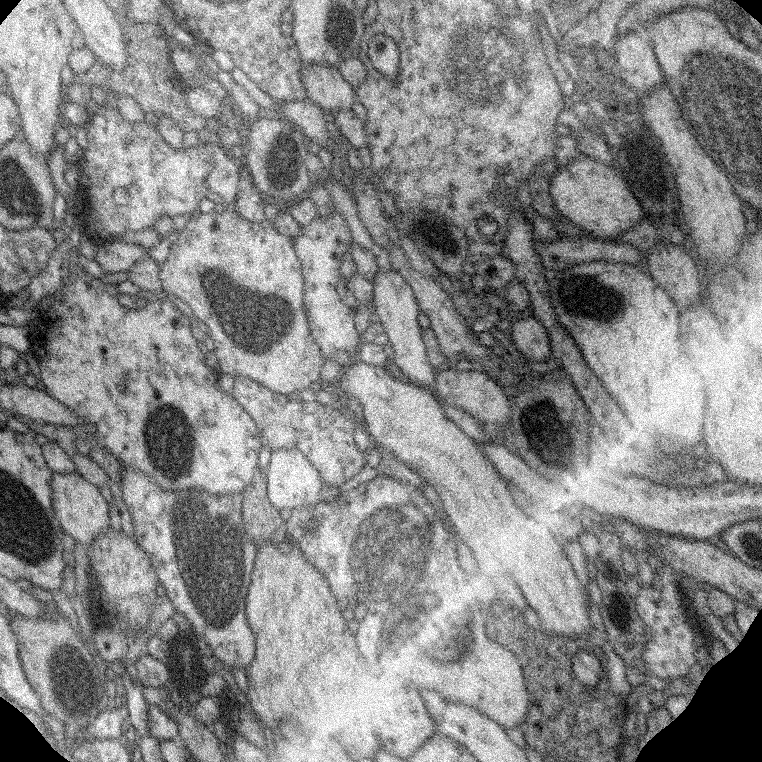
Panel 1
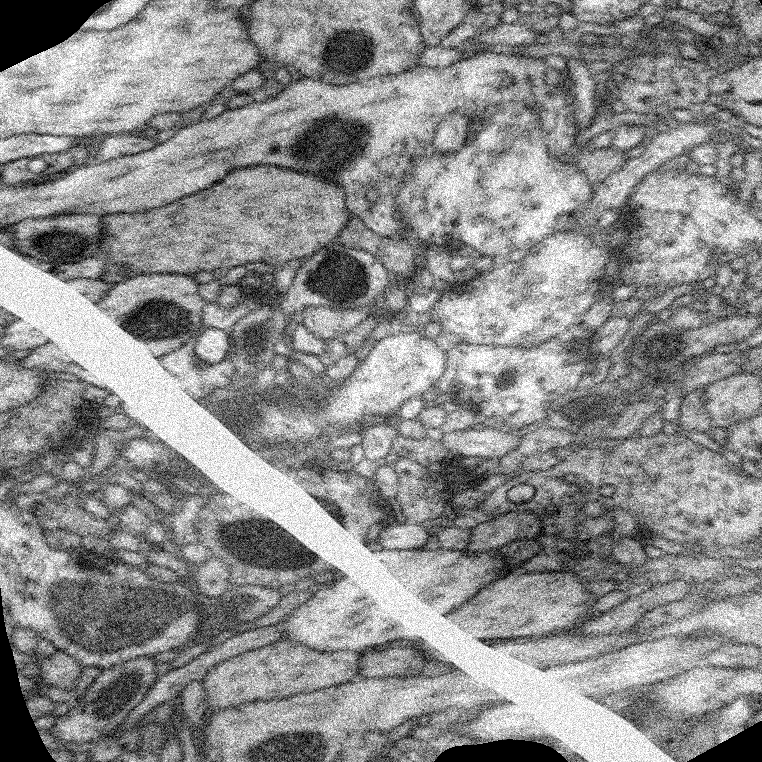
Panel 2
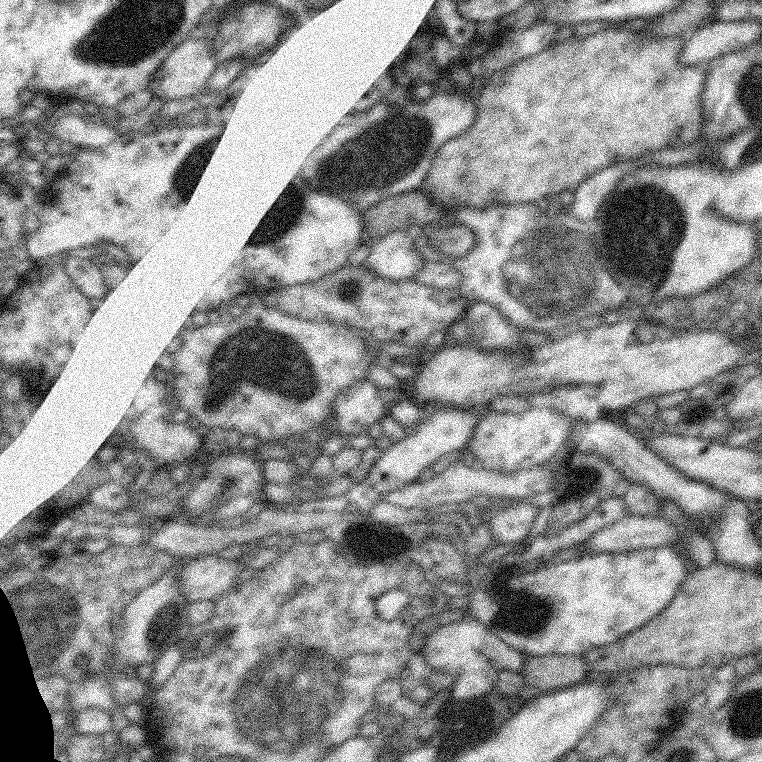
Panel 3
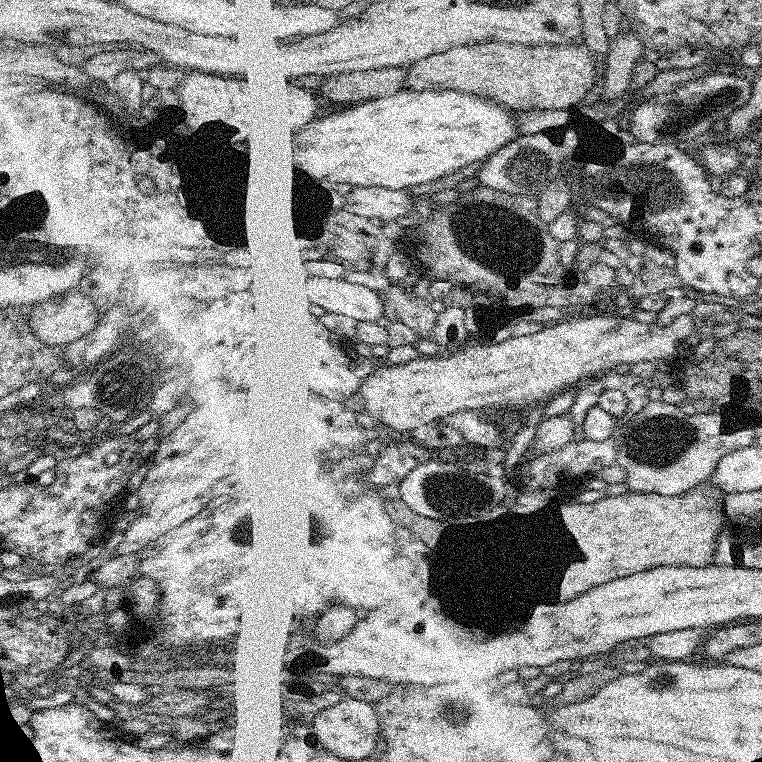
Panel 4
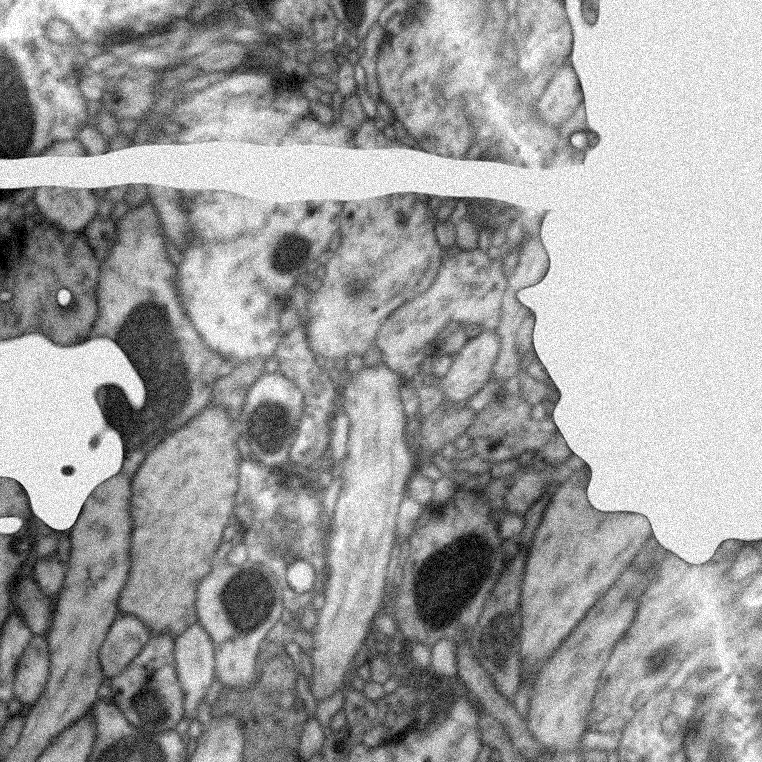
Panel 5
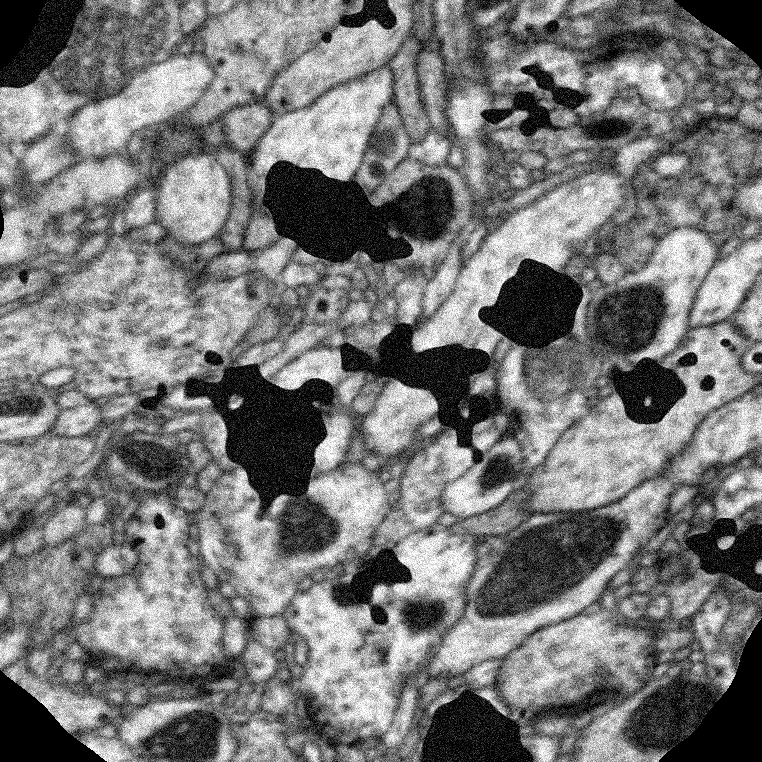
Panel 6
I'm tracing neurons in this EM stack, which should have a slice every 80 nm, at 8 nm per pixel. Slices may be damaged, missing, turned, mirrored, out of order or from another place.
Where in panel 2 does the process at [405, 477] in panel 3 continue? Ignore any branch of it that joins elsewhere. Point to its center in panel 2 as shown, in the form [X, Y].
[494, 444]

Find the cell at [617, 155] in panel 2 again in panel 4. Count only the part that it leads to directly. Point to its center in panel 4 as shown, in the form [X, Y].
[116, 571]

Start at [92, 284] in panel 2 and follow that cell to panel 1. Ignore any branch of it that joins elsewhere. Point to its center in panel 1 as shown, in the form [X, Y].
[486, 739]

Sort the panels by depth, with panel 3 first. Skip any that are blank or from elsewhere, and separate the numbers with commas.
3, 1, 6, 5, 4, 2

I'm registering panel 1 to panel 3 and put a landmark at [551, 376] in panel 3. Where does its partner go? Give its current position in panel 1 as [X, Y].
[466, 465]

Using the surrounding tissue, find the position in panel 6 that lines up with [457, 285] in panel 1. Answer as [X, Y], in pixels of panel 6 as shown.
[309, 304]

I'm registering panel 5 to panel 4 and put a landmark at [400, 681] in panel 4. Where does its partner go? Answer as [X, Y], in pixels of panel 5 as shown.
[107, 259]

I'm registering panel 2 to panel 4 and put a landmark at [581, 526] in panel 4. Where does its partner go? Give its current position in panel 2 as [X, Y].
[226, 246]

